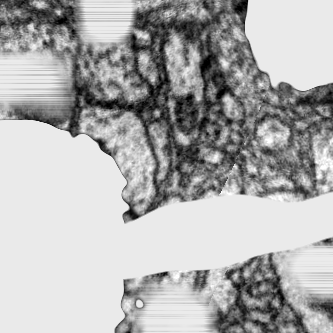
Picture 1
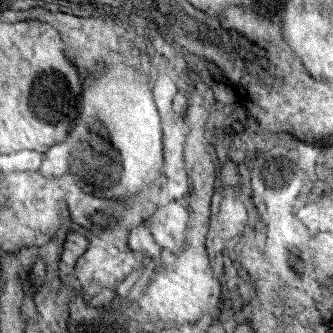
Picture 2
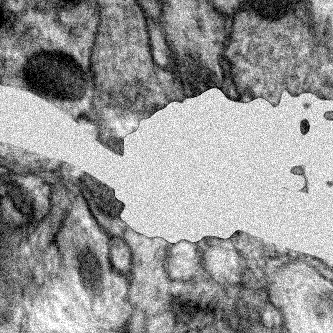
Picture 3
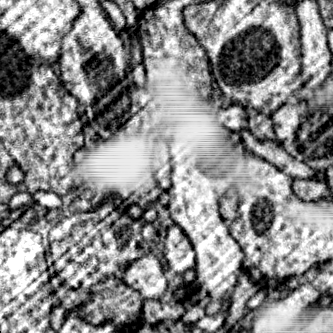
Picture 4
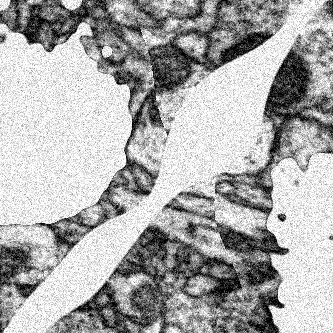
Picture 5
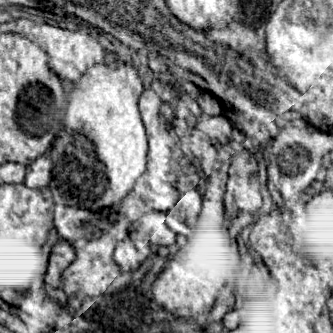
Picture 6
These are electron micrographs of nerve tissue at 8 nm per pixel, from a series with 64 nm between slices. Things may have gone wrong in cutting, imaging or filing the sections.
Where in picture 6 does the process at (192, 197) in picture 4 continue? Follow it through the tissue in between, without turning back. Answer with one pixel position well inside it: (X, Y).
(103, 149)

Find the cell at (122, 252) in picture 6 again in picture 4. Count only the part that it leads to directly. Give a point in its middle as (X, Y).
(228, 204)

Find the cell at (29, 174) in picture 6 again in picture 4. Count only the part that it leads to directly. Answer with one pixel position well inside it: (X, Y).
(233, 117)

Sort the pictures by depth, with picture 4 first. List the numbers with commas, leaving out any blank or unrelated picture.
4, 3, 1, 5, 2, 6

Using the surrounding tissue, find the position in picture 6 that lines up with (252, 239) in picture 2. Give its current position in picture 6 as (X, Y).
(267, 227)

